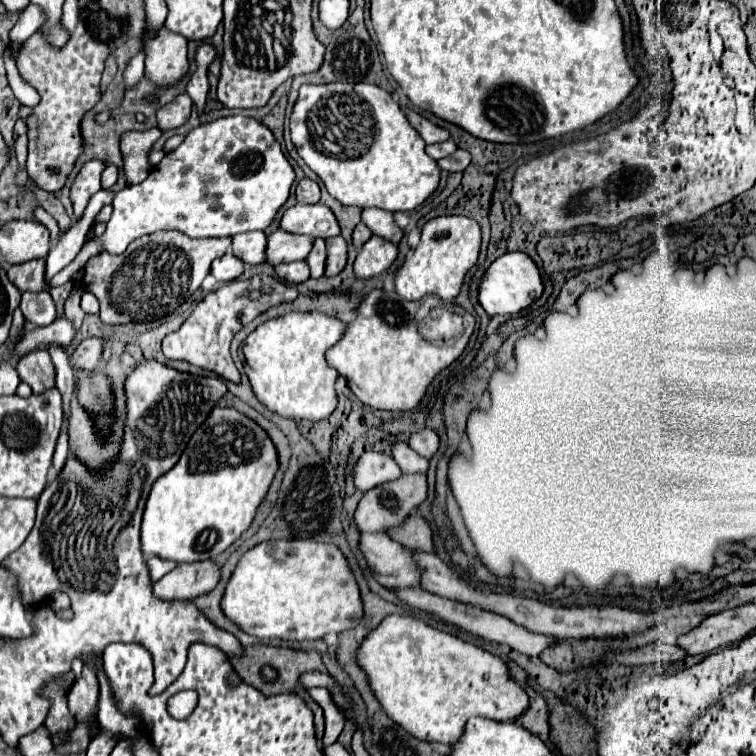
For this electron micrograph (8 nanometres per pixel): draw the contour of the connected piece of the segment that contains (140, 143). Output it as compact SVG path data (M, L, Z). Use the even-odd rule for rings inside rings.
M150 128L146 132L126 132L122 136L122 154L124 154L124 178L126 186L134 182L146 180L150 172L148 152L152 144L160 138L158 128Z

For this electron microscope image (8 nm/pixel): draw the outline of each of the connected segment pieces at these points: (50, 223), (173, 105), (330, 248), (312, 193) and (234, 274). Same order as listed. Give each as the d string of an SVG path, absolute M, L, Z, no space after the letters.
M34 206L34 216L36 216L38 222L42 222L42 224L46 224L46 228L50 228L52 242L56 242L56 240L58 240L58 232L60 232L56 220L54 220L54 218L52 218L52 216L42 208L42 206Z
M188 92L178 94L170 104L166 104L158 110L158 114L156 114L158 116L158 128L170 130L170 128L182 126L190 116L190 108L192 108L192 98L188 96Z
M342 236L326 238L326 276L336 276L346 264L346 240Z
M302 178L296 186L296 200L298 204L316 204L320 200L318 184L310 178Z
M226 252L224 256L216 258L212 262L212 268L210 268L210 274L218 280L218 282L232 282L236 280L244 270L244 262L238 260L236 256L232 256L230 252Z

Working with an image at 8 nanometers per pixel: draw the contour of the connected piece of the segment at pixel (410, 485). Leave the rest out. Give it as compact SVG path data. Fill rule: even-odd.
M402 474L398 480L390 480L386 484L380 484L360 498L354 522L364 532L386 532L386 528L402 524L402 520L408 516L412 508L416 508L426 498L426 476L424 474Z

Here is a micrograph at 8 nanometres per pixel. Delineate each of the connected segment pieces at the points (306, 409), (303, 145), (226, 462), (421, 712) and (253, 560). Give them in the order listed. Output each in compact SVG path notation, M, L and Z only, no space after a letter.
M290 312L260 324L242 342L244 370L254 396L272 412L300 420L324 420L336 408L334 382L338 372L324 360L324 352L338 342L346 324L320 312Z
M340 82L332 84L302 84L298 100L294 102L292 116L290 116L290 132L292 132L292 144L296 146L300 158L308 164L312 172L318 174L318 178L324 182L326 190L348 206L360 206L360 208L382 208L390 212L410 212L416 206L420 206L438 186L440 180L440 168L438 164L424 152L424 140L422 136L410 126L408 118L400 110L400 106L392 100L390 92L382 90L376 84L358 82L352 86L352 92L358 94L364 102L368 102L372 114L378 114L378 126L374 122L374 142L368 146L364 154L358 158L336 158L326 156L324 152L318 152L314 144L310 144L310 132L306 132L306 116L310 114L310 108L322 100L322 96L330 96L334 92L340 92Z
M214 408L178 464L152 484L140 528L142 554L174 562L216 558L250 526L276 470L278 458L268 434L232 408Z
M388 614L378 628L364 636L362 644L354 652L354 658L366 674L370 692L380 702L386 716L402 726L408 734L426 742L436 740L442 744L452 744L462 734L462 728L470 716L484 716L506 722L516 720L528 708L526 692L510 680L506 664L498 656L492 656L490 652L470 642L450 636L448 632L436 630L414 616Z
M268 540L244 552L224 588L220 608L230 622L258 640L318 640L328 632L354 628L362 618L358 584L344 556L336 546L314 540Z

